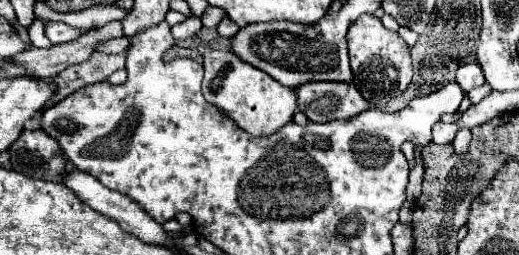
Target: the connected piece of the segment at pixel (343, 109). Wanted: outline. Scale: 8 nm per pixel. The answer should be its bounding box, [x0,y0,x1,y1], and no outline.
[296,82,368,122]

